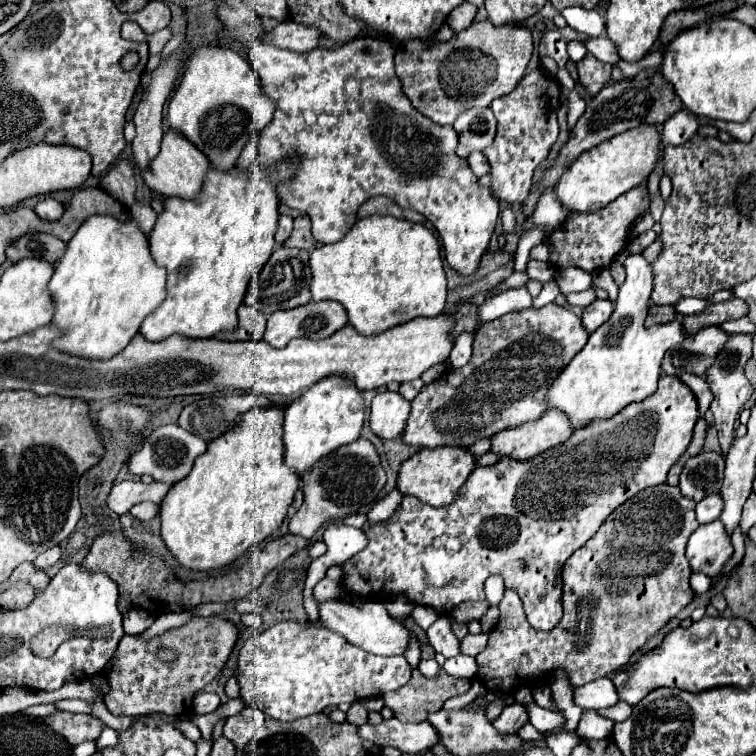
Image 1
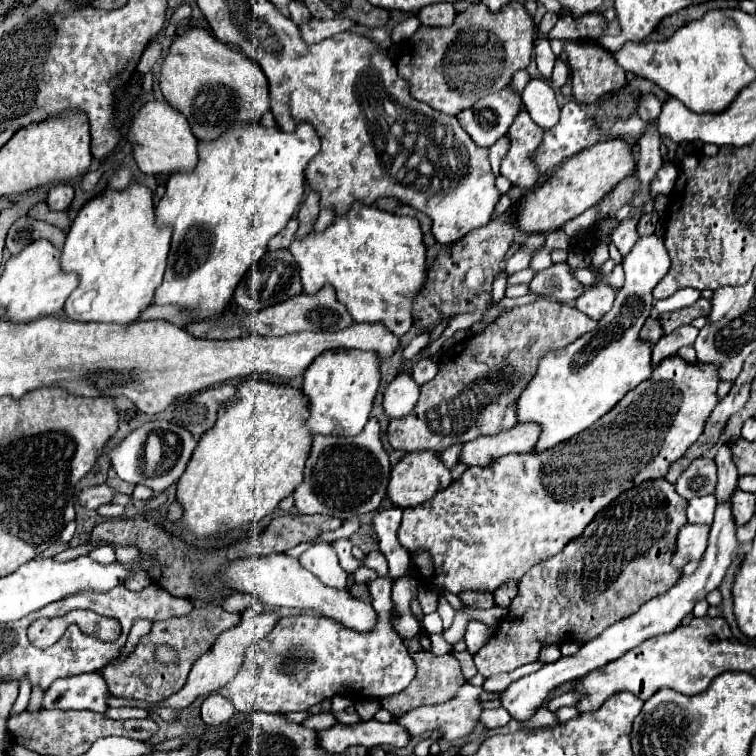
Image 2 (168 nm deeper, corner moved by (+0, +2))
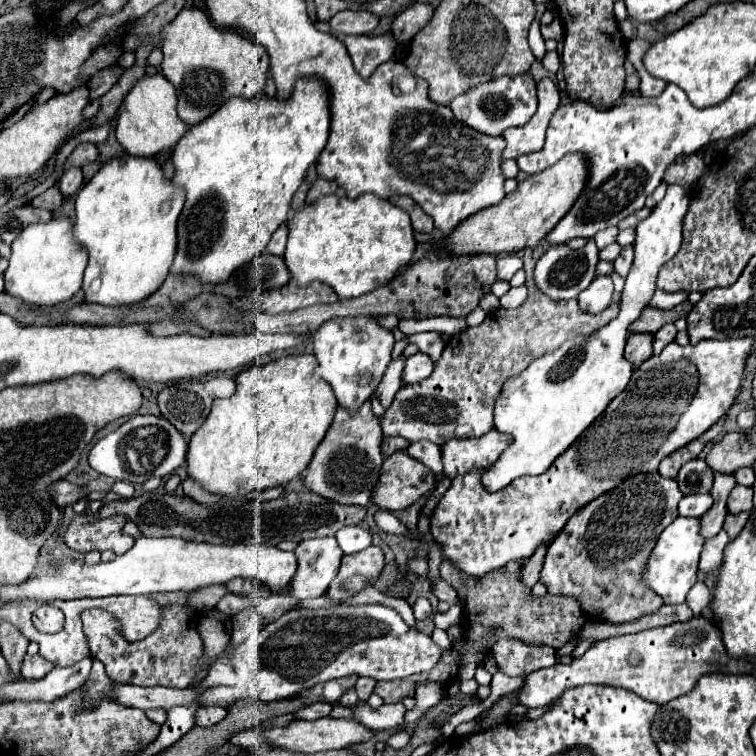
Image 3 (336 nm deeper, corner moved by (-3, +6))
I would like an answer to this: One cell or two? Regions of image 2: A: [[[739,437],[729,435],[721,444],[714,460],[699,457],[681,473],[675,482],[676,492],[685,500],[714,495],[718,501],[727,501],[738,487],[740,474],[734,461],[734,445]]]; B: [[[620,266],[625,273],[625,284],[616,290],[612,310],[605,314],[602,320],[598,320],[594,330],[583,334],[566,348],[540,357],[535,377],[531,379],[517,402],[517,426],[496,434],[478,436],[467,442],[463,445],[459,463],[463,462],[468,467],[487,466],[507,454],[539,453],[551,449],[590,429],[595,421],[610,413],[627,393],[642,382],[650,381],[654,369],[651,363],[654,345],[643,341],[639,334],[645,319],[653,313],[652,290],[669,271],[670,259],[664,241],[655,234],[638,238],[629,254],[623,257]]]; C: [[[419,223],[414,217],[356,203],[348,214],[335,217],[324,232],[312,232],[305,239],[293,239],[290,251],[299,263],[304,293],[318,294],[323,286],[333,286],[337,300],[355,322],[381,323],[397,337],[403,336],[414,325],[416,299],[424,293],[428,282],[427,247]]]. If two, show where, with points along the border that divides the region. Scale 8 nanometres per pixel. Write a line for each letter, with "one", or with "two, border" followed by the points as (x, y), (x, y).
A: two, border (714, 459), (717, 473), (714, 494)
B: two, border (518, 423), (532, 421), (541, 426), (541, 433), (534, 445), (534, 452)
C: one

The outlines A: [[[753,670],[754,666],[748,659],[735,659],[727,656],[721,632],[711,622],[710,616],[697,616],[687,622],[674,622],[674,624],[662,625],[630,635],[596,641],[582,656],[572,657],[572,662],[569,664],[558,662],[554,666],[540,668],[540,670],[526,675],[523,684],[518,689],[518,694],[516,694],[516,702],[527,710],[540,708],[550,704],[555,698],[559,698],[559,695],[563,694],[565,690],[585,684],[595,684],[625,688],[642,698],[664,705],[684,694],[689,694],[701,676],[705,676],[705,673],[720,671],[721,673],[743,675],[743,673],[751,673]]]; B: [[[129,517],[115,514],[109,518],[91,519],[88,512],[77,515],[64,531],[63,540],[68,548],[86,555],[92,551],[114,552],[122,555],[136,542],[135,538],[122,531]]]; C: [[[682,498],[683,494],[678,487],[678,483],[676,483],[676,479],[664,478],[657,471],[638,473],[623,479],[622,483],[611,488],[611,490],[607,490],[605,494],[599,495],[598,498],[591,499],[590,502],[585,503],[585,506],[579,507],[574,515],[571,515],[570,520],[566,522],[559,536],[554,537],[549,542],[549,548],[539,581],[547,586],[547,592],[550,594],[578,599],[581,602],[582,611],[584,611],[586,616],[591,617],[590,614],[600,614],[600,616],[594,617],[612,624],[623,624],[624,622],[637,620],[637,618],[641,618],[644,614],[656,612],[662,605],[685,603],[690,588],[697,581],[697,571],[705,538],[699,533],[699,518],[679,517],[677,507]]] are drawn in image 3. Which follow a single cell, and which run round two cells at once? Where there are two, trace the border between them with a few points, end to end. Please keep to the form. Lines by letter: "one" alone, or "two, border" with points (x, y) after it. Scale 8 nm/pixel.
A: one
B: one
C: two, border (678, 517), (657, 536), (640, 574), (642, 584), (651, 589), (663, 604)

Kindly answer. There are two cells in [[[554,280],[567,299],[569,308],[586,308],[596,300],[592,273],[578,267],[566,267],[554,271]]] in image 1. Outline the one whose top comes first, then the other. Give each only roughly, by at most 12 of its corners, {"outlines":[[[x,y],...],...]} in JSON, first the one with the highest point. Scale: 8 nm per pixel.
{"outlines":[[[578,267],[554,271],[563,294],[593,287],[592,273]],[[594,287],[564,295],[569,308],[583,309],[596,300]]]}

